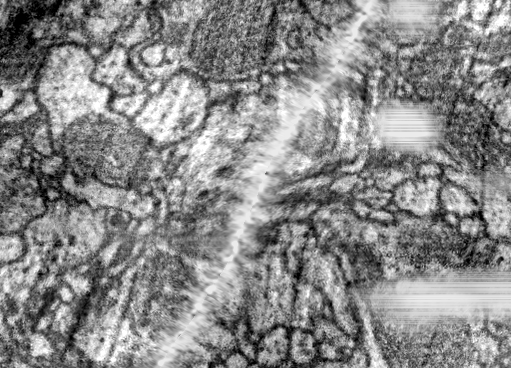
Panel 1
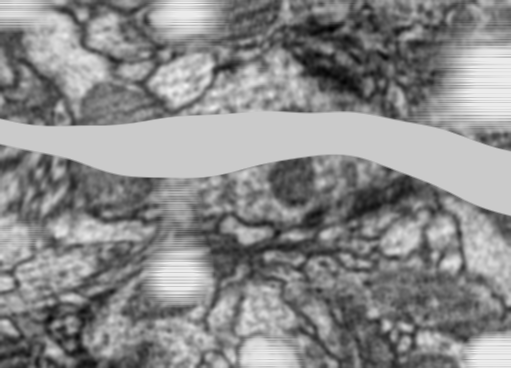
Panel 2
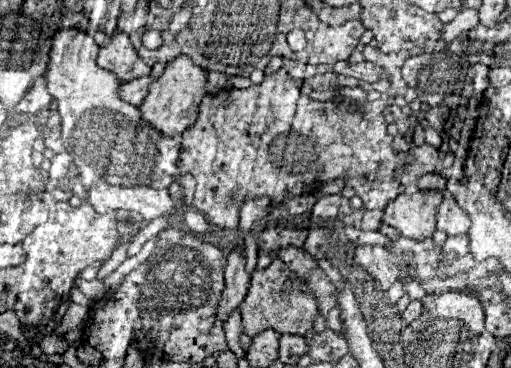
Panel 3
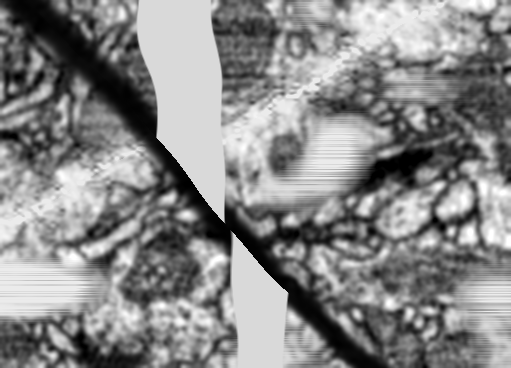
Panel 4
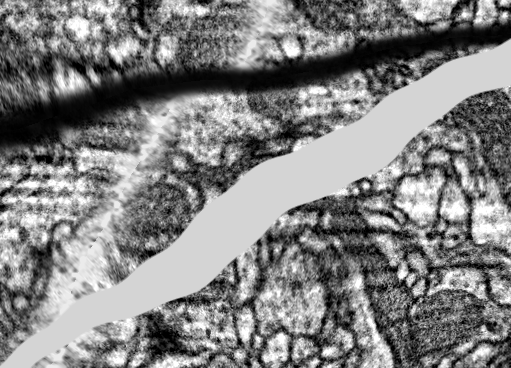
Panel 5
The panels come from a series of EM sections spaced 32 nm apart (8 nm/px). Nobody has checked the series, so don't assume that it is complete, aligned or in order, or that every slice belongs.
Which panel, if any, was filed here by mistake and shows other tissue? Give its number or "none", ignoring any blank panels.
none

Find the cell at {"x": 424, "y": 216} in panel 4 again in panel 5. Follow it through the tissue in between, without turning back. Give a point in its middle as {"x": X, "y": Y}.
{"x": 419, "y": 199}

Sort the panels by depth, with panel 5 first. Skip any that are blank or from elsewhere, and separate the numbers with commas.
5, 3, 1, 2, 4

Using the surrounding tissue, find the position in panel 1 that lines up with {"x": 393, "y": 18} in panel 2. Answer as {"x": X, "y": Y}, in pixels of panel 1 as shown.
{"x": 393, "y": 35}

